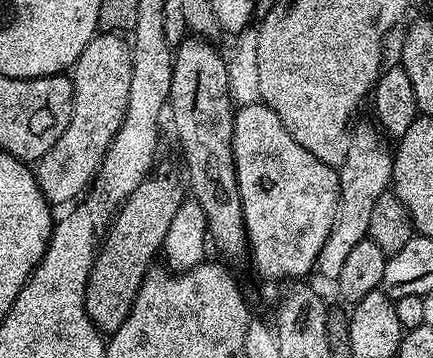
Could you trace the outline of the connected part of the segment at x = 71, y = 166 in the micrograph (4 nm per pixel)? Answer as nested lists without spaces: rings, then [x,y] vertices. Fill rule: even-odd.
[[[101,31],[89,42],[86,50],[78,54],[76,63],[70,69],[70,122],[66,130],[62,130],[62,138],[58,138],[58,142],[54,142],[54,146],[50,146],[43,158],[34,164],[36,181],[49,205],[71,205],[96,179],[102,158],[124,121],[130,98],[131,69],[132,49],[129,41],[114,32]]]

